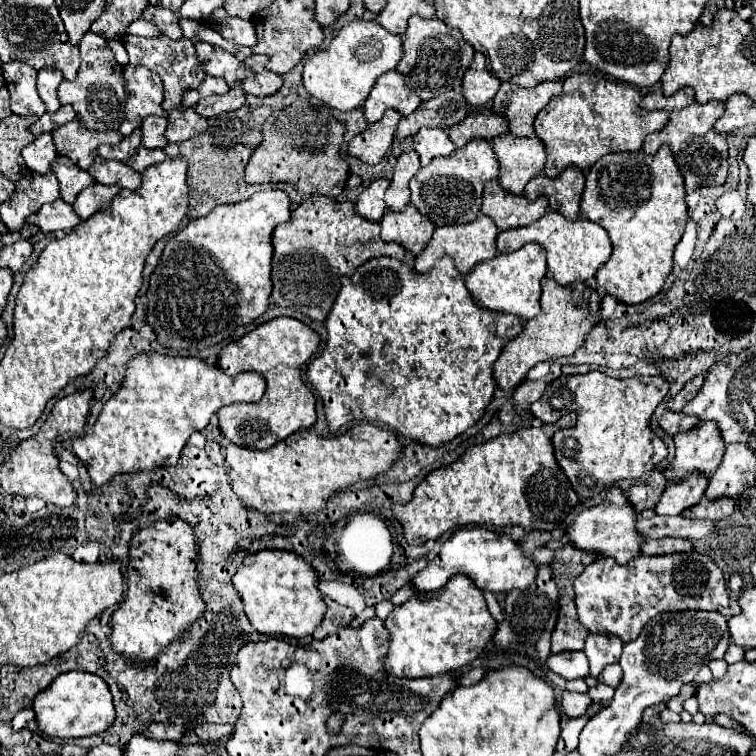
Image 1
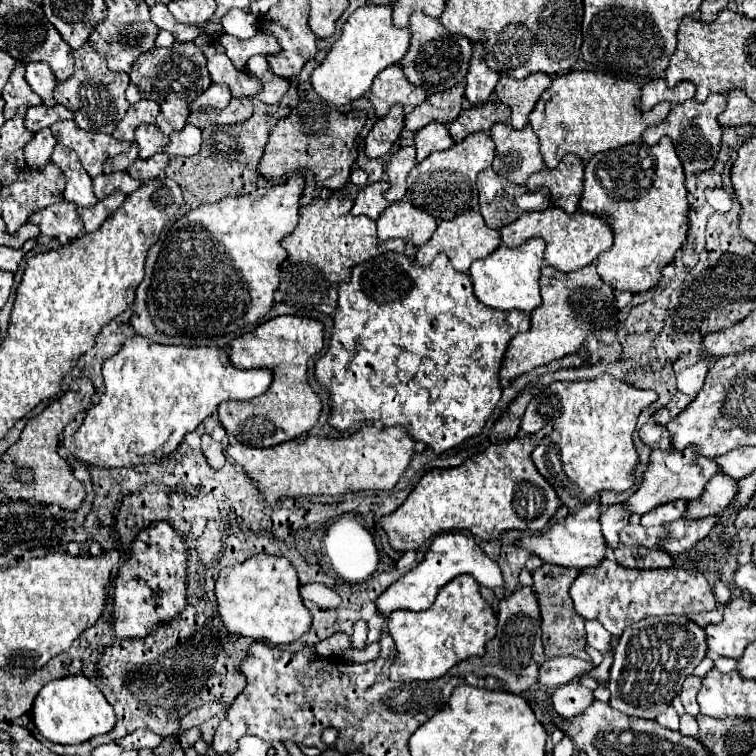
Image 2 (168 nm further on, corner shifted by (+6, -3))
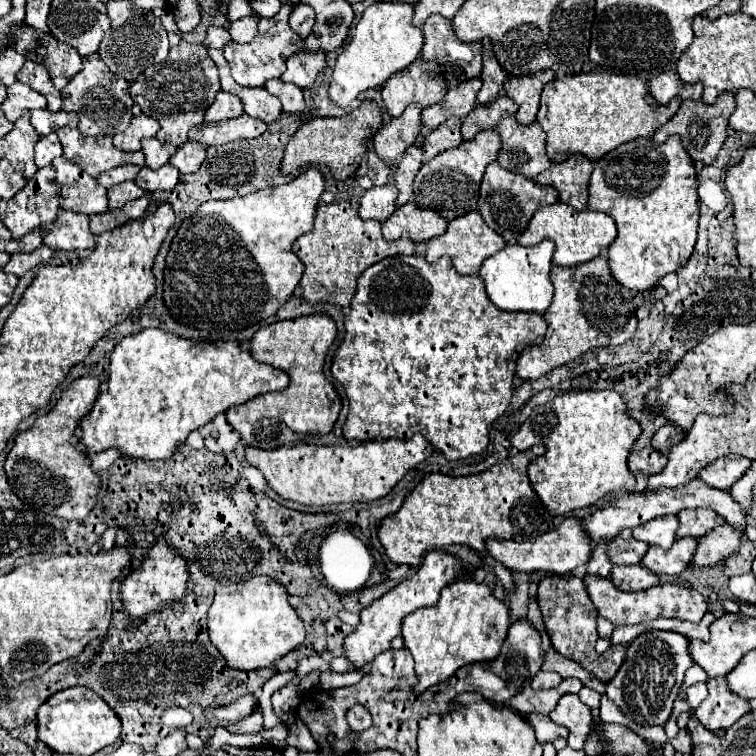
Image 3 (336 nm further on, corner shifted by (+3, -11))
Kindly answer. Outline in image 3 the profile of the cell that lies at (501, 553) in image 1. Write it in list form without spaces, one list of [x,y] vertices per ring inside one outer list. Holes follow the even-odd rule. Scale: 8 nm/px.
[[[429,552],[425,556],[423,564],[417,568],[417,572],[411,578],[399,582],[395,588],[391,588],[379,600],[375,600],[367,608],[363,608],[359,624],[343,640],[343,656],[351,662],[353,670],[363,670],[367,664],[373,662],[375,656],[379,656],[381,652],[389,650],[391,640],[395,636],[399,636],[399,632],[401,632],[401,620],[409,612],[415,612],[417,608],[433,606],[439,600],[439,594],[441,594],[443,586],[447,586],[453,580],[463,578],[463,576],[465,576],[465,568],[453,556],[443,554],[443,552]]]

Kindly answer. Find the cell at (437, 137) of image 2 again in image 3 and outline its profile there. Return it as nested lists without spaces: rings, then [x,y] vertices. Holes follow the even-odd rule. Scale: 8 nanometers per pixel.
[[[457,116],[445,120],[439,128],[435,128],[425,138],[425,142],[423,142],[423,148],[425,148],[423,162],[429,162],[437,154],[441,154],[441,152],[445,152],[449,148],[455,148],[461,142],[463,142],[463,136],[461,136],[461,120]]]

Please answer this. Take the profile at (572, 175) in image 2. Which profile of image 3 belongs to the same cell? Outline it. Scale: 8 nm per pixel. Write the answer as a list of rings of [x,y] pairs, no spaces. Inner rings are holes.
[[[581,154],[569,156],[565,162],[551,164],[535,180],[541,186],[553,186],[559,192],[563,204],[573,206],[575,210],[587,208],[587,186],[591,176],[593,162]]]

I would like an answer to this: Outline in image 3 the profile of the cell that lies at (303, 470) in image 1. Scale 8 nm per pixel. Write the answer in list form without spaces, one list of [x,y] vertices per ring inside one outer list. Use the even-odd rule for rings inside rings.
[[[421,436],[409,440],[387,438],[371,440],[357,446],[318,446],[299,443],[281,446],[277,450],[259,450],[247,448],[247,462],[261,470],[267,484],[281,496],[291,502],[305,506],[325,506],[341,502],[373,502],[391,492],[391,488],[405,476],[405,472],[427,456],[435,448]]]

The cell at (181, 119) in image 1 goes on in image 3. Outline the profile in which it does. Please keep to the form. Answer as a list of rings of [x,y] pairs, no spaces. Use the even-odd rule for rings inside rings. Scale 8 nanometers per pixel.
[[[185,142],[177,148],[171,156],[171,166],[175,166],[183,174],[193,174],[199,170],[201,162],[205,160],[205,146],[199,142]]]

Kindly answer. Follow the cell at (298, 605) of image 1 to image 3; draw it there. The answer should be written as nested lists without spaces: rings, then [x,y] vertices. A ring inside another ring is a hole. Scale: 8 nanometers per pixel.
[[[257,576],[245,582],[219,586],[215,590],[207,630],[213,646],[217,646],[229,668],[245,672],[273,668],[277,660],[305,640],[305,626],[287,600],[287,590],[269,576]]]

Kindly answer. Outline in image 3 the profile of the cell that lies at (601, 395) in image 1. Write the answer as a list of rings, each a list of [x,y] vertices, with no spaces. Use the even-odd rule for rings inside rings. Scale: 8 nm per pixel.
[[[613,390],[567,392],[543,406],[533,408],[531,416],[511,438],[515,450],[529,450],[535,444],[547,448],[545,456],[529,464],[531,488],[541,498],[551,516],[563,516],[579,508],[597,504],[607,492],[631,490],[635,476],[627,468],[627,456],[639,438],[639,424],[627,416],[621,396]]]

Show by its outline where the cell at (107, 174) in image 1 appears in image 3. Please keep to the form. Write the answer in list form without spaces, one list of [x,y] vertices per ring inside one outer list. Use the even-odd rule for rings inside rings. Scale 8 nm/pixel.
[[[121,182],[121,184],[113,186],[113,188],[107,192],[109,208],[111,208],[111,210],[123,208],[125,202],[129,202],[129,200],[137,200],[137,198],[141,198],[143,194],[145,194],[145,192],[143,192],[135,182]]]

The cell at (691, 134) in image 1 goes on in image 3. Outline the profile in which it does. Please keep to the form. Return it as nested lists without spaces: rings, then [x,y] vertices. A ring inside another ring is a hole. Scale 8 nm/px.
[[[723,92],[717,98],[717,102],[711,104],[711,106],[705,104],[703,100],[699,100],[699,102],[697,100],[685,100],[681,104],[681,108],[677,110],[677,114],[665,126],[661,126],[655,132],[653,140],[665,142],[671,134],[679,134],[685,150],[689,152],[689,156],[695,162],[701,162],[703,166],[707,166],[717,158],[717,154],[719,154],[719,150],[721,150],[721,146],[727,138],[727,120],[733,114],[733,110],[735,110],[735,96],[731,92]]]

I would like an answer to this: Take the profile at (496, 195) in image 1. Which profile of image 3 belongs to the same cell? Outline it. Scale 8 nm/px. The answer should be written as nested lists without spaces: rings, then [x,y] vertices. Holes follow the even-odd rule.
[[[493,162],[485,170],[477,206],[485,218],[485,224],[493,228],[497,234],[501,234],[507,242],[513,242],[517,240],[517,236],[521,236],[537,208],[554,204],[558,198],[559,194],[554,188],[539,186],[535,180],[529,180],[527,176],[517,176],[515,172],[501,168],[499,162]]]

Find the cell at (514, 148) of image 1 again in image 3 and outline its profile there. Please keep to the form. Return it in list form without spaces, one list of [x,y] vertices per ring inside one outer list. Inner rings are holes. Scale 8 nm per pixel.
[[[503,116],[497,124],[501,136],[501,150],[497,162],[517,174],[527,178],[537,178],[543,170],[551,166],[545,152],[545,132],[535,124],[517,124],[515,116]]]

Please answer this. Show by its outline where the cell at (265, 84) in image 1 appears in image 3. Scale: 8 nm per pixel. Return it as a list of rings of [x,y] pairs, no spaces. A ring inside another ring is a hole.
[[[269,80],[265,84],[265,88],[277,96],[283,104],[283,112],[301,112],[305,108],[305,100],[303,100],[303,90],[295,84],[287,84],[281,80]]]

